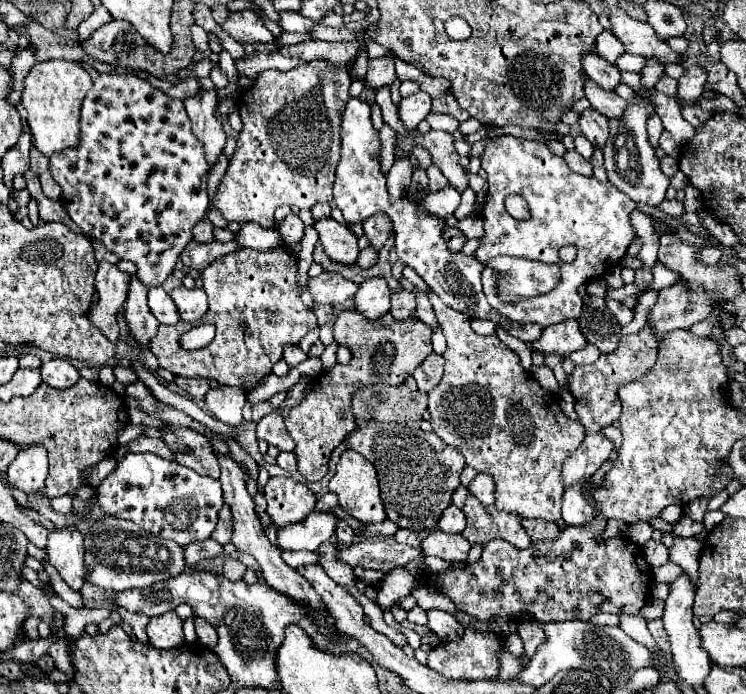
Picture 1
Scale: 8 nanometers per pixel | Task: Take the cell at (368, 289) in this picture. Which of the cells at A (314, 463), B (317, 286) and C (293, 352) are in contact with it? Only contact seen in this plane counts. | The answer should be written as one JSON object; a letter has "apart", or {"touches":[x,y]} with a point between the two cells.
{"A":{"touches":[365,317]},"B":{"touches":[355,293]},"C":"apart"}

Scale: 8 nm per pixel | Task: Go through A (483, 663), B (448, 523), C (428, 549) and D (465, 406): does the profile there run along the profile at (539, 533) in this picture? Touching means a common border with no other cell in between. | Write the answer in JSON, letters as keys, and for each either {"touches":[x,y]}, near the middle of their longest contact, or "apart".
{"A":"apart","B":"apart","C":"apart","D":{"touches":[541,519]}}

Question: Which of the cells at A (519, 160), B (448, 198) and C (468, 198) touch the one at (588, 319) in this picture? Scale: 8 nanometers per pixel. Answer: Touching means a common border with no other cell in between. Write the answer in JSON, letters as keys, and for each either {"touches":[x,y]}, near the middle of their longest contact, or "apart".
{"A":{"touches":[581,309]},"B":"apart","C":"apart"}

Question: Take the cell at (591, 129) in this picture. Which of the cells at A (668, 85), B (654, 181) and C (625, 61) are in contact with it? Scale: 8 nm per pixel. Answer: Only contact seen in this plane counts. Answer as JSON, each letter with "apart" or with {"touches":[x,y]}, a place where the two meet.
{"A":"apart","B":{"touches":[608,133]},"C":"apart"}

